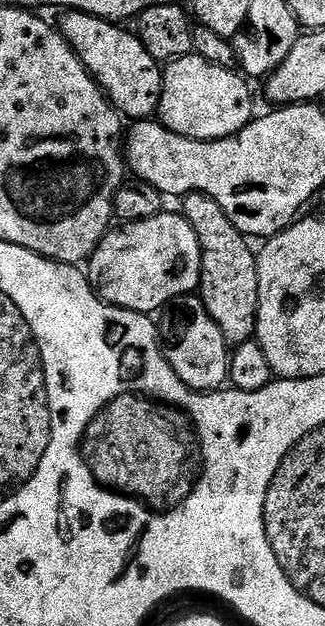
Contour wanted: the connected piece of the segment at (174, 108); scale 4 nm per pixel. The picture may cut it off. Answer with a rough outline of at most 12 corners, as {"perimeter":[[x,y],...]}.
{"perimeter":[[192,53],[166,64],[158,122],[224,139],[256,114],[238,70]]}

